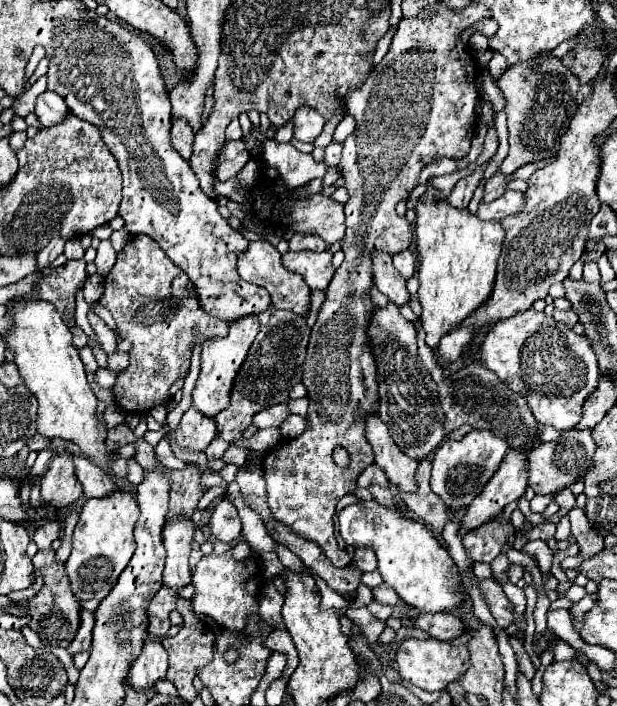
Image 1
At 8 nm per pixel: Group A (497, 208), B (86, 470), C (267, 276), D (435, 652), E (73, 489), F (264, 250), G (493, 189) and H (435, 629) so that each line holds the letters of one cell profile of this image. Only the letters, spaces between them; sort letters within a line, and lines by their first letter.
A
B
C F
D
E
G
H

